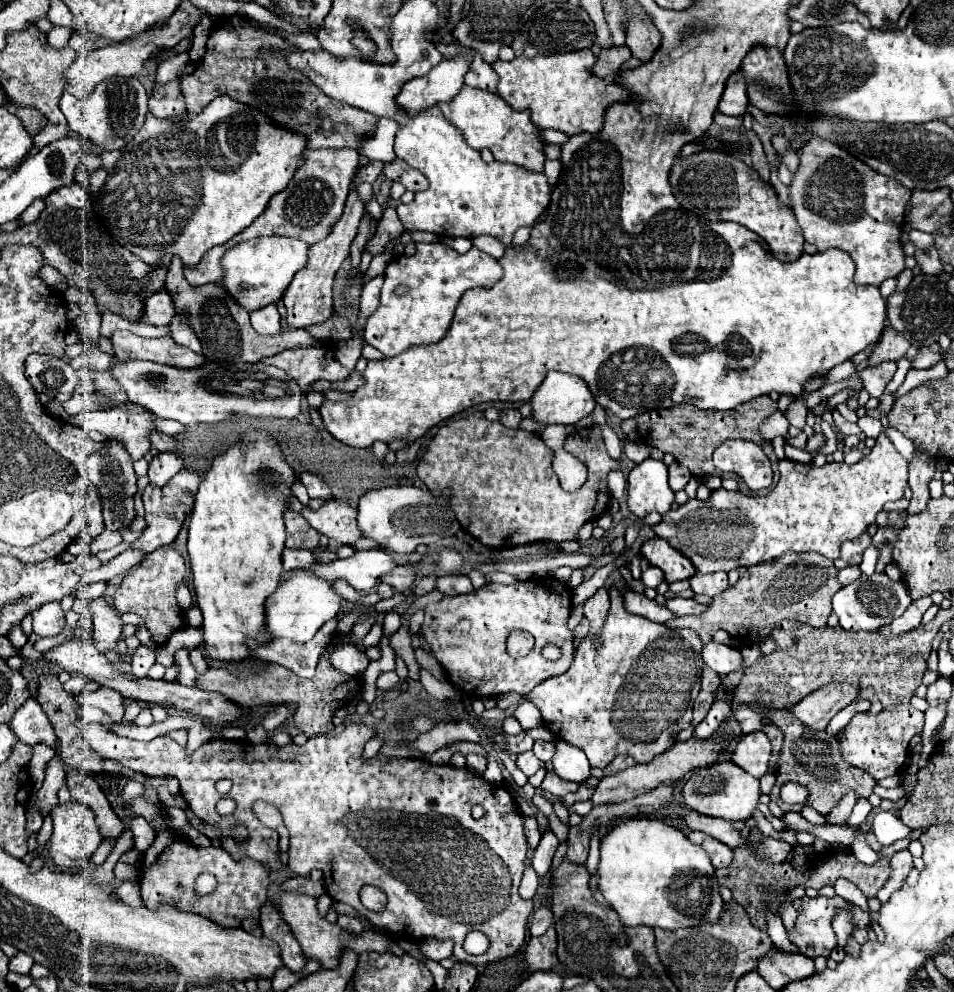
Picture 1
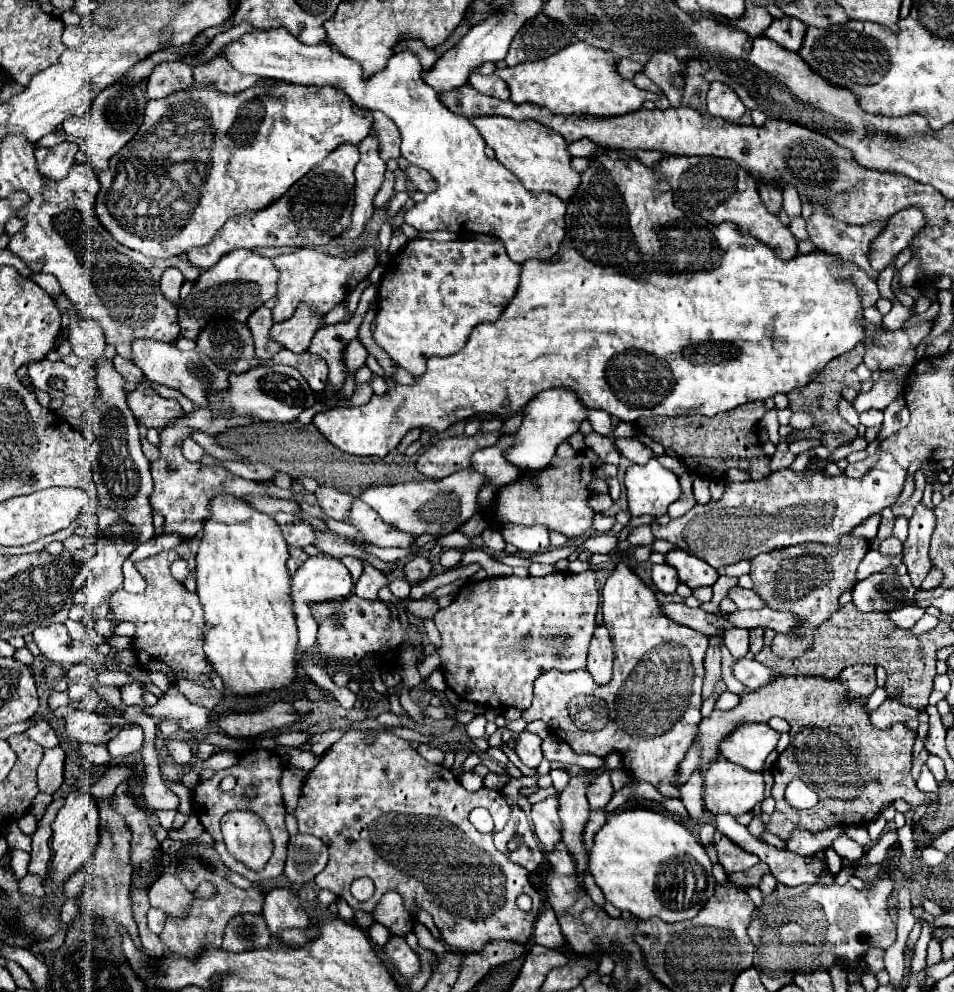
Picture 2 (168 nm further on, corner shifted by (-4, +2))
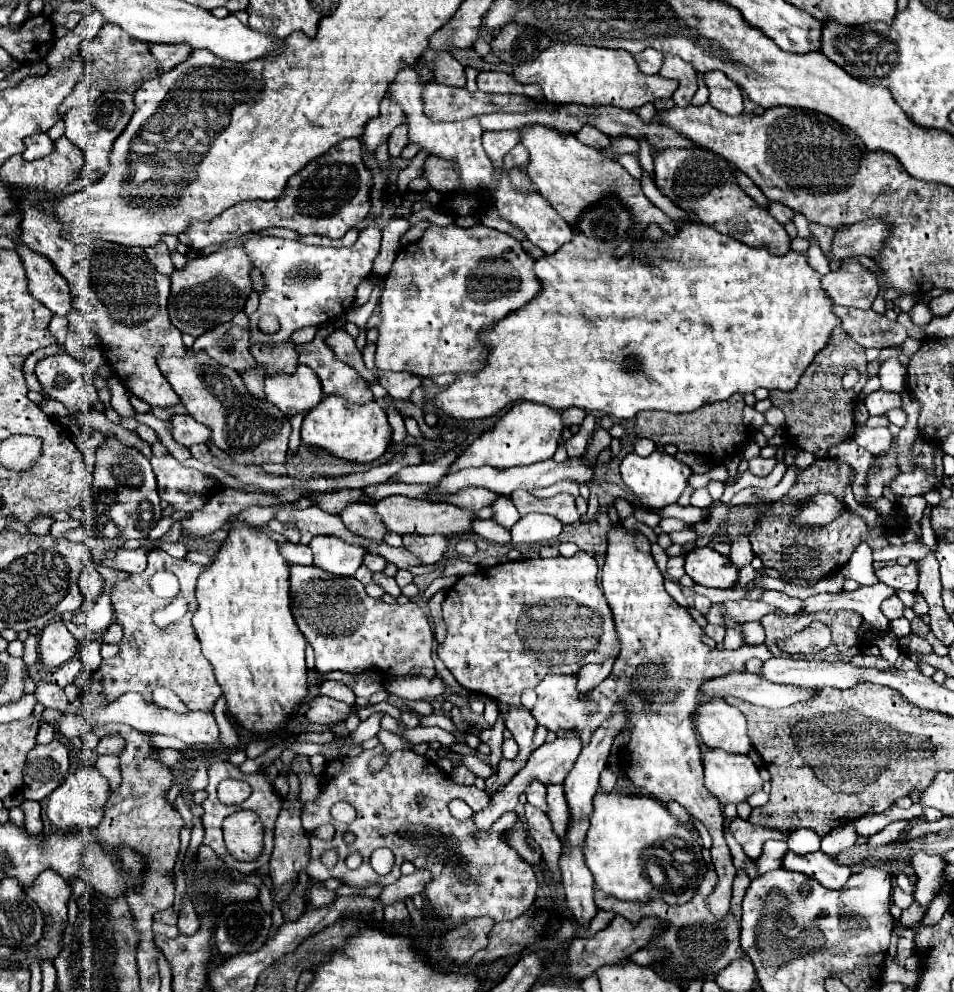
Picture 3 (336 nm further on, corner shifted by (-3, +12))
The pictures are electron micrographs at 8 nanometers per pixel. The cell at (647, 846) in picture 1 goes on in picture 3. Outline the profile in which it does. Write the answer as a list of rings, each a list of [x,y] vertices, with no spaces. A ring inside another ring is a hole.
[[[601,788],[595,794],[593,812],[589,816],[589,830],[583,840],[583,856],[595,878],[595,886],[609,896],[635,902],[649,902],[655,898],[663,898],[667,904],[689,902],[697,890],[697,882],[707,872],[701,850],[703,846],[697,832],[671,816],[669,810],[663,808],[663,804],[655,798],[631,796],[619,790],[603,792]]]

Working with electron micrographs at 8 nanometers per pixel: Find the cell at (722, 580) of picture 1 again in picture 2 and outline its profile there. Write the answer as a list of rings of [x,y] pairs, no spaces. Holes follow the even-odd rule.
[[[732,586],[732,588],[728,590],[728,598],[730,598],[740,610],[744,610],[744,608],[758,610],[758,608],[764,608],[764,606],[766,606],[766,604],[758,598],[758,594],[754,594],[752,590],[744,590],[744,588],[740,588],[740,586]]]

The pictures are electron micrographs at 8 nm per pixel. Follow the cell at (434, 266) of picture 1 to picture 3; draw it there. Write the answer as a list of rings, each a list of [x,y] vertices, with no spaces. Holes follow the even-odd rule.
[[[431,224],[421,240],[399,250],[395,264],[385,278],[379,304],[383,322],[379,324],[375,366],[387,372],[411,372],[421,378],[445,372],[479,372],[487,360],[487,344],[481,340],[481,330],[491,328],[495,322],[519,310],[541,292],[533,264],[533,258],[523,250],[521,242],[499,230],[487,228],[483,224],[473,228],[459,228],[455,224],[441,228]],[[409,284],[419,288],[413,298],[405,296]]]

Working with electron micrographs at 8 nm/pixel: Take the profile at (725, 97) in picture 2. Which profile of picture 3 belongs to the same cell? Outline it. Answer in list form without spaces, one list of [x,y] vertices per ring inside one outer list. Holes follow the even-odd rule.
[[[705,72],[705,86],[709,88],[709,104],[729,116],[743,112],[743,94],[723,72]]]

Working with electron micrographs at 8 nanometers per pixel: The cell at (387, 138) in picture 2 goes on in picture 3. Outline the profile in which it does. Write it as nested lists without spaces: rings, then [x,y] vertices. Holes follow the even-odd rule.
[[[401,124],[401,126],[397,126],[397,128],[391,132],[391,136],[389,136],[389,156],[391,156],[391,158],[401,156],[403,148],[405,148],[407,144],[409,144],[409,140],[407,140],[407,124]]]

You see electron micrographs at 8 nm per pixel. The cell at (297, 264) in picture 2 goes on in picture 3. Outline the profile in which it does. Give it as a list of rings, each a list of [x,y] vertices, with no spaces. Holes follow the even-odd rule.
[[[363,228],[359,240],[351,248],[325,248],[325,246],[305,246],[295,240],[263,236],[245,242],[245,252],[253,266],[261,270],[265,278],[265,290],[259,294],[259,308],[249,316],[251,344],[281,344],[289,336],[305,326],[323,326],[345,316],[345,312],[355,306],[355,290],[359,282],[369,276],[375,256],[381,246],[379,228]],[[263,314],[273,314],[281,322],[277,334],[263,334],[257,322]]]

